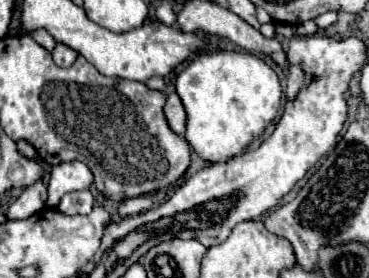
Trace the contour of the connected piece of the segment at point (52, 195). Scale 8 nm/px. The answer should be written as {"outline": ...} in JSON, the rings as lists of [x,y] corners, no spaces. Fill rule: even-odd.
{"outline":[[[72,160],[72,162],[54,166],[50,172],[50,180],[48,180],[46,206],[56,208],[64,194],[74,192],[74,190],[86,190],[90,188],[92,182],[94,182],[94,176],[90,168],[80,160]]]}

